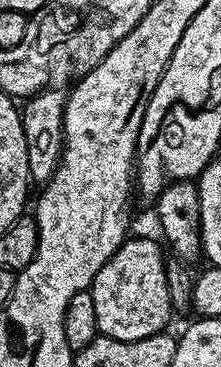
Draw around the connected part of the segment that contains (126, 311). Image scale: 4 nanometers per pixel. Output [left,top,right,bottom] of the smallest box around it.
[88,237,172,341]

